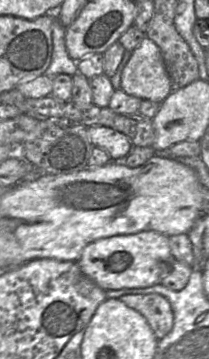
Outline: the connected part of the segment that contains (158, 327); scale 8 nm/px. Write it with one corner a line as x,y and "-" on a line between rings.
134,294
119,298
128,307
138,311
148,322
158,340
173,327
174,315
170,302
162,295

